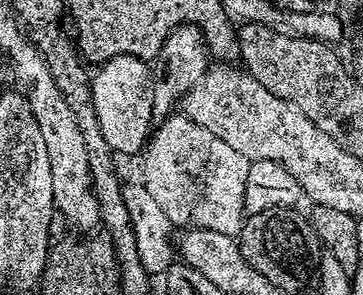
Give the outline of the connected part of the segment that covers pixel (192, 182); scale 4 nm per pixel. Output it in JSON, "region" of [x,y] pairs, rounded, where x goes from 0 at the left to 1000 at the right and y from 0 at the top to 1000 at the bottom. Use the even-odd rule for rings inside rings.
{"region":[[[499,383],[474,386],[452,407],[455,427],[416,485],[421,512],[405,532],[405,607],[399,631],[421,661],[435,695],[444,695],[477,763],[493,756],[504,776],[548,773],[554,780],[584,780],[587,790],[614,790],[656,800],[675,753],[669,712],[669,671],[675,668],[675,614],[686,600],[691,553],[664,519],[653,519],[634,492],[620,492],[609,464],[576,451],[554,424],[543,424],[529,403]]]}

